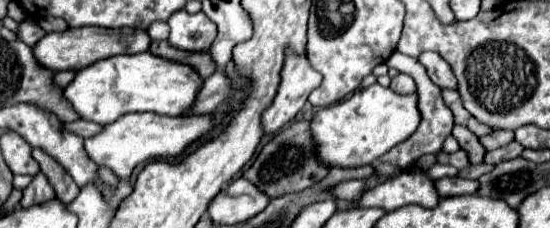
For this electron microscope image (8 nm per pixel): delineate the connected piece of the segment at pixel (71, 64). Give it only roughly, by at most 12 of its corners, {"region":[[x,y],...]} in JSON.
{"region":[[69,28],[43,36],[35,60],[53,72],[81,70],[151,44],[145,30]]}

